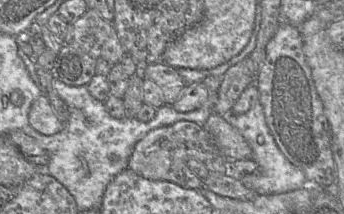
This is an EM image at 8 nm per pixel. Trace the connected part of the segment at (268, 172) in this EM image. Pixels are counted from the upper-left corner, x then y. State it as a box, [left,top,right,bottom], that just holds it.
[224,101,308,196]

